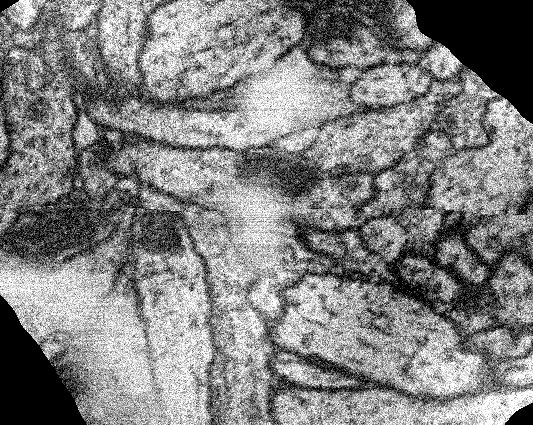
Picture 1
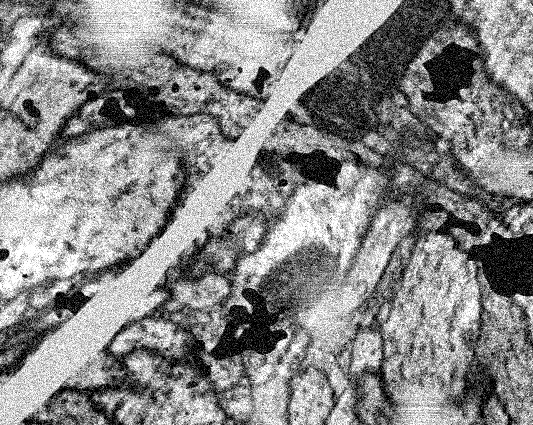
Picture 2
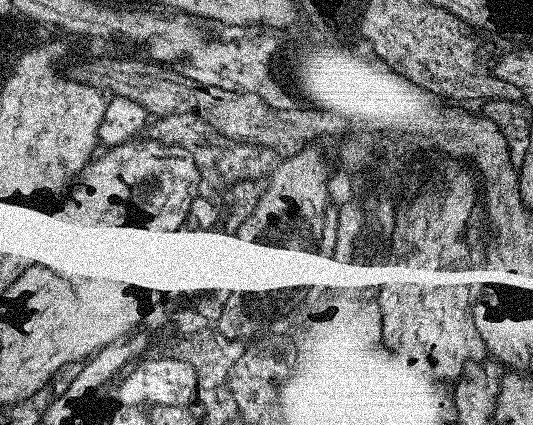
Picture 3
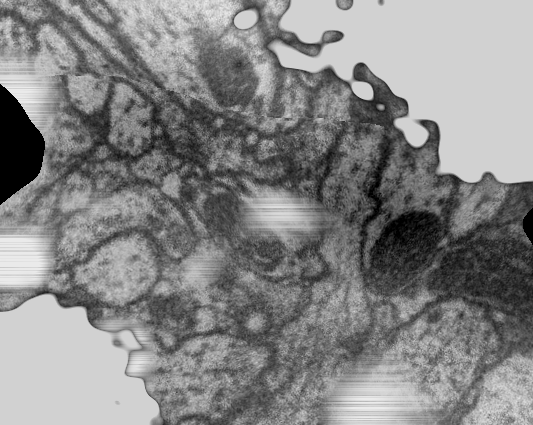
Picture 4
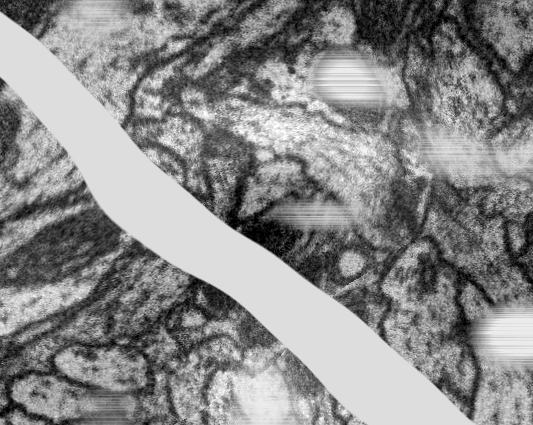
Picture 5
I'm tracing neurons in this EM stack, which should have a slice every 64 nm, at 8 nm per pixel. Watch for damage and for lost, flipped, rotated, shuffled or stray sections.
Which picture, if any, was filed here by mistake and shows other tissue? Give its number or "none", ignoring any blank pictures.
none

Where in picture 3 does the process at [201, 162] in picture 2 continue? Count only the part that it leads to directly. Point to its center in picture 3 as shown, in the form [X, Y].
[220, 161]

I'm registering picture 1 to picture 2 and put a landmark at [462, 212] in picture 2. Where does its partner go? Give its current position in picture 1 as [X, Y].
[116, 69]

